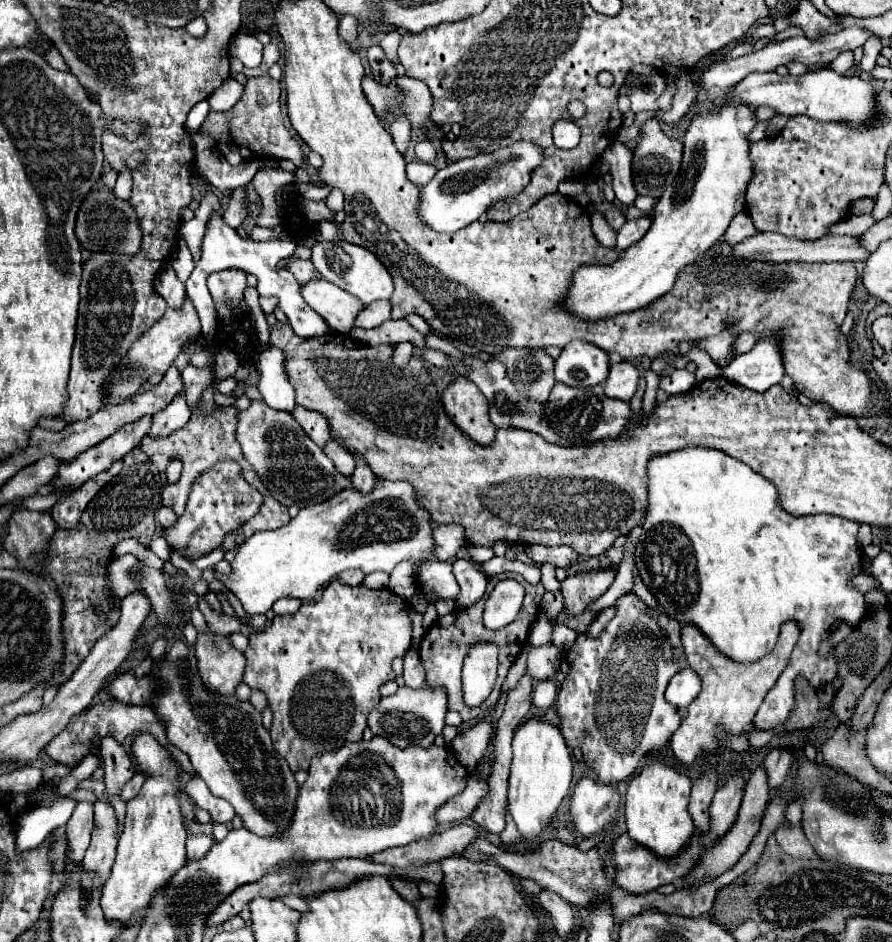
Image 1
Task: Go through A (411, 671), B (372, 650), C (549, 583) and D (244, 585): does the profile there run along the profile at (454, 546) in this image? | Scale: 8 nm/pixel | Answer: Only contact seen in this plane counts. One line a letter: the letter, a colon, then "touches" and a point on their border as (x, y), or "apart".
A: apart
B: apart
C: apart
D: touches (434, 540)

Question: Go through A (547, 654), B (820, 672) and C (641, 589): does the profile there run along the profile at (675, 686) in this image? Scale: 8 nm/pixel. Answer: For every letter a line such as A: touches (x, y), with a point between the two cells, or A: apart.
A: apart
B: apart
C: apart

